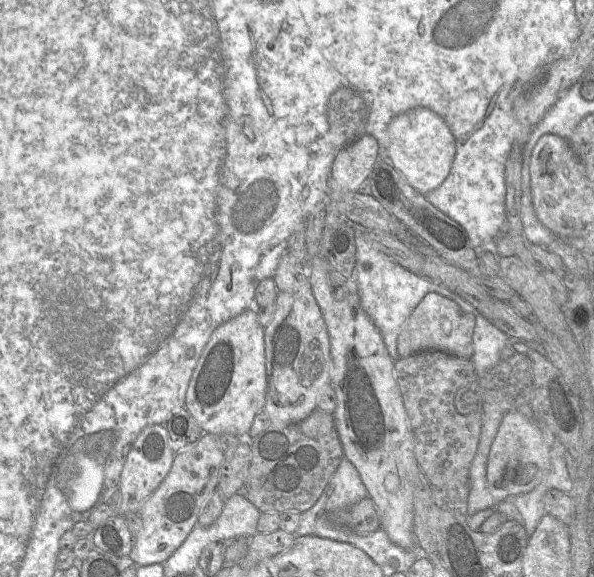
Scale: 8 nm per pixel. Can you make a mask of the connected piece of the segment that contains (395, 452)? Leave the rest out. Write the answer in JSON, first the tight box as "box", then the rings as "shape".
{"box":[307,256,419,549],"shape":[[[315,256],[309,259],[307,265],[309,267],[309,282],[312,289],[312,293],[320,307],[324,321],[327,326],[328,335],[330,338],[331,345],[331,385],[333,386],[336,397],[337,397],[337,407],[335,412],[333,413],[335,428],[339,435],[343,451],[344,457],[348,459],[359,472],[361,479],[366,487],[366,490],[369,494],[369,497],[373,500],[376,509],[380,518],[380,527],[383,528],[390,541],[395,545],[404,548],[404,549],[413,549],[417,547],[416,538],[413,531],[413,515],[414,515],[414,489],[417,485],[417,472],[419,470],[419,465],[415,457],[414,453],[414,444],[413,444],[413,430],[410,423],[409,416],[405,409],[405,405],[402,399],[402,395],[400,393],[395,374],[394,374],[394,363],[395,361],[389,355],[386,346],[384,344],[383,338],[379,330],[373,324],[368,315],[364,312],[361,307],[360,297],[358,292],[358,287],[356,288],[356,292],[349,293],[348,296],[341,301],[337,301],[332,296],[328,278],[326,275],[326,264],[324,261],[325,258]]]}

